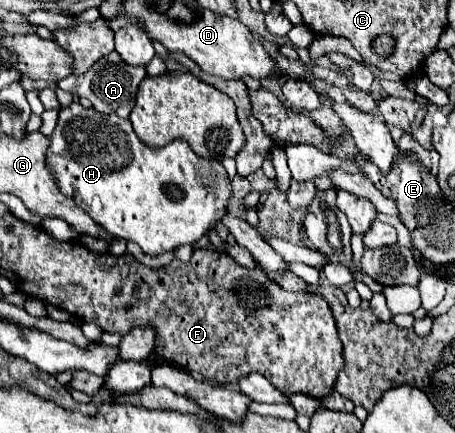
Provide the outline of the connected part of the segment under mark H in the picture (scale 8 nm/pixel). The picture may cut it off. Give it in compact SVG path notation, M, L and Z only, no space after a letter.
M80 103L60 109L58 123L50 135L50 147L46 151L46 165L58 185L58 189L72 197L74 203L84 209L98 225L108 233L134 241L148 255L174 251L178 245L194 245L210 227L220 223L230 199L230 179L220 161L198 157L186 141L174 139L164 147L150 147L142 143L130 119L116 115L104 115L94 109L84 109Z

